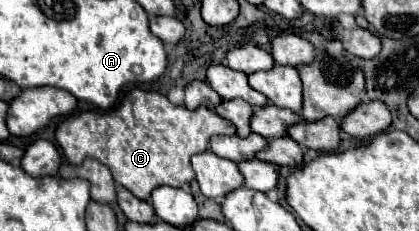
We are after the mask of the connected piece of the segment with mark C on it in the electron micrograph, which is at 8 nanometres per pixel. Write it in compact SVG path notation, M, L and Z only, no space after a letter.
M131 88L123 100L119 102L117 108L107 110L107 112L79 112L79 114L71 114L67 120L57 124L55 130L55 140L61 146L65 158L71 164L81 164L87 156L97 158L101 164L105 164L111 174L113 180L121 186L125 186L133 196L137 196L139 200L147 200L151 190L157 186L175 186L175 188L183 188L193 180L193 168L191 168L191 156L205 152L209 138L215 134L233 134L233 124L225 118L221 118L219 114L213 114L213 110L199 106L195 110L187 110L185 106L175 106L171 104L163 94L159 92L149 92L149 90L141 90L141 88Z

